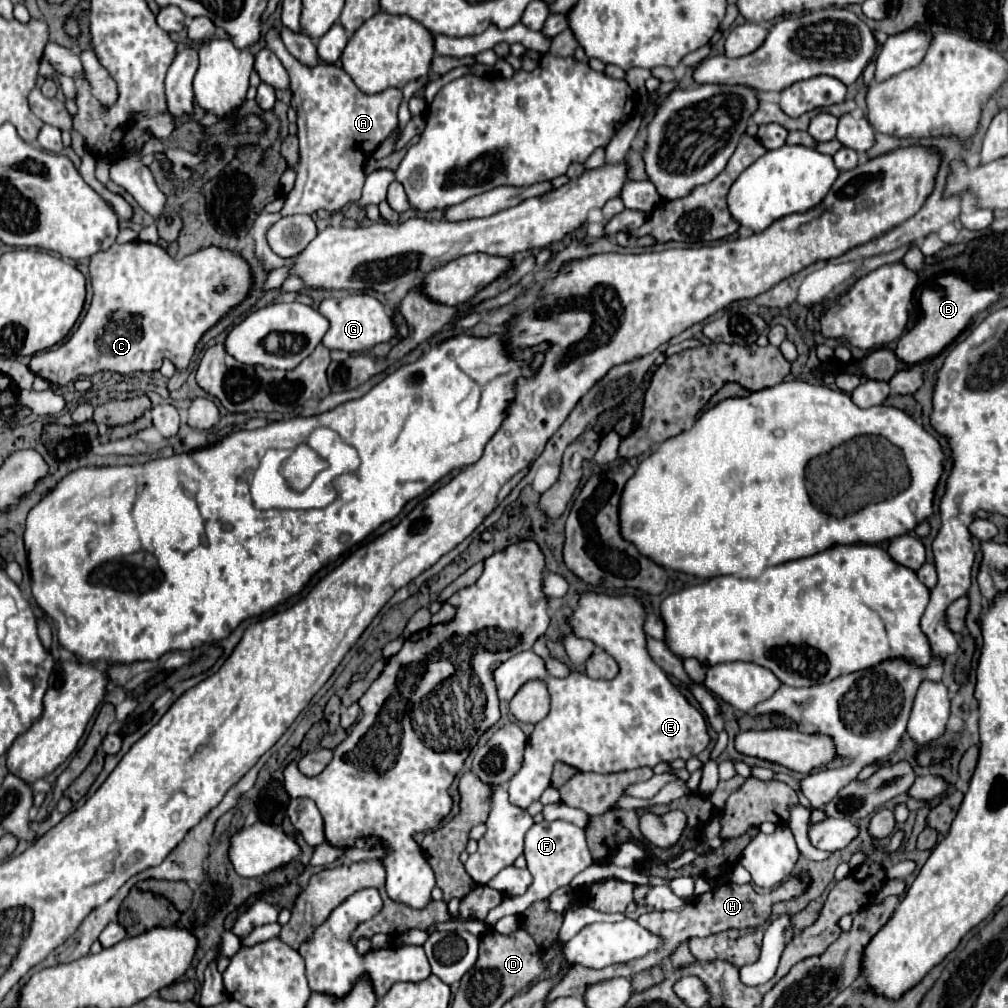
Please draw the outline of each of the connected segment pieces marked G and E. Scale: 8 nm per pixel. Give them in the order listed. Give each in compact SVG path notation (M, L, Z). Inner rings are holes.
M356 293L356 295L346 295L346 297L332 297L324 299L318 305L318 311L330 321L330 329L324 335L322 343L328 349L340 349L346 353L356 353L356 351L366 351L372 349L378 343L390 341L396 335L392 319L386 315L382 303L366 293Z
M580 593L568 625L576 637L590 639L596 647L612 655L620 665L620 673L612 681L594 681L572 671L564 679L546 681L550 713L536 723L526 745L524 765L508 783L514 805L526 809L540 799L556 761L572 765L578 771L616 773L644 765L654 767L660 761L686 761L706 749L710 739L704 715L686 701L646 651L644 621L648 613L648 601L634 593Z

